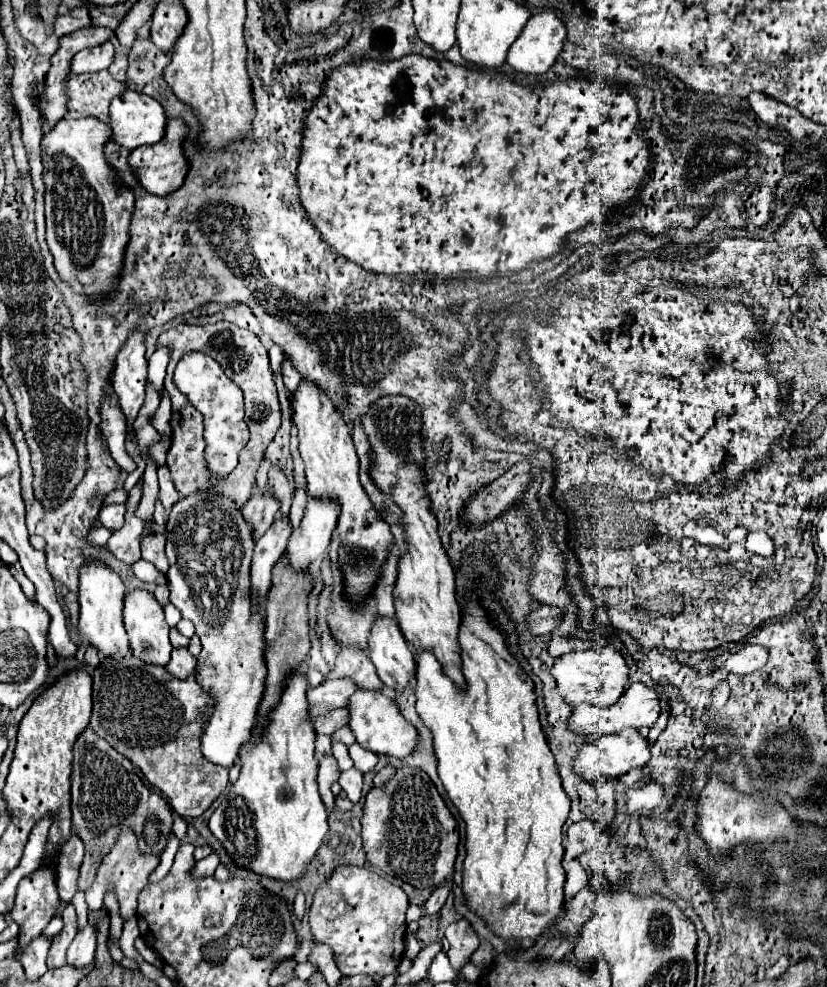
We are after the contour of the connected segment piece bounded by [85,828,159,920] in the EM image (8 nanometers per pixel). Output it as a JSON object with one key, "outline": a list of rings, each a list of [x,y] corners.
{"outline":[[[129,828],[129,830],[121,830],[117,836],[115,846],[111,848],[111,852],[101,860],[99,868],[97,868],[97,876],[91,882],[91,886],[87,888],[85,896],[87,896],[87,910],[99,910],[103,906],[103,896],[105,892],[113,886],[117,896],[119,896],[119,904],[121,904],[121,916],[123,920],[129,916],[135,916],[135,908],[137,908],[137,896],[139,892],[149,884],[149,874],[159,866],[159,856],[157,854],[141,854],[139,846],[137,846],[137,834]]]}

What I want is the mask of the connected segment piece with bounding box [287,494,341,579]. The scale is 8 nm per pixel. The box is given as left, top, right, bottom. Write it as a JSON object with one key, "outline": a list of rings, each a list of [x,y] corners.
{"outline":[[[307,494],[307,506],[305,506],[305,514],[301,518],[299,528],[293,530],[291,538],[289,538],[289,546],[287,546],[287,554],[291,560],[291,566],[297,570],[307,570],[309,576],[314,579],[320,579],[321,565],[323,561],[329,557],[329,542],[331,542],[331,534],[337,528],[337,520],[341,514],[341,504],[337,500],[331,498],[313,498]]]}

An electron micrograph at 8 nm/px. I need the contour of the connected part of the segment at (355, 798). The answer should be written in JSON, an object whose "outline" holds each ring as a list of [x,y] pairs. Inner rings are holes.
{"outline":[[[351,768],[347,772],[341,772],[339,784],[341,784],[341,788],[345,790],[345,794],[347,794],[347,798],[351,802],[359,802],[359,798],[361,798],[361,786],[363,786],[363,774],[359,770]]]}

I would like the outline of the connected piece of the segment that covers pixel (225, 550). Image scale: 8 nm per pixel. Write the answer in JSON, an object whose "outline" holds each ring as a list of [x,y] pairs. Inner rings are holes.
{"outline":[[[221,486],[197,490],[173,504],[167,518],[167,558],[171,568],[167,572],[167,586],[171,590],[171,604],[181,612],[181,618],[189,618],[195,624],[203,650],[197,656],[197,670],[201,686],[217,696],[217,706],[209,716],[209,724],[201,738],[201,754],[219,766],[231,766],[237,762],[239,746],[247,742],[251,728],[255,726],[257,706],[265,692],[265,616],[251,610],[251,578],[249,566],[255,548],[253,530],[243,518],[237,504],[227,498]]]}

